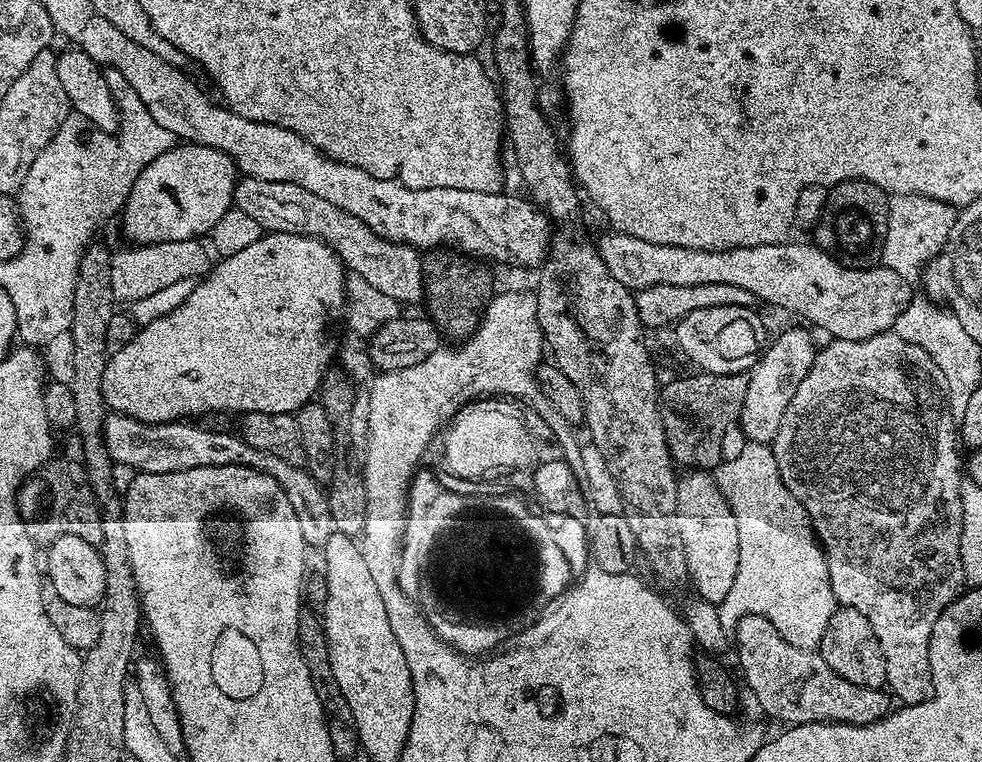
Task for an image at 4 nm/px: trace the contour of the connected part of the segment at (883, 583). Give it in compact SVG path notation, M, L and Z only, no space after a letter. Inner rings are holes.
M894 330L879 332L861 340L833 339L828 343L832 344L826 345L825 348L823 345L817 351L806 378L798 382L798 390L794 390L794 398L790 398L790 406L786 406L786 414L782 414L782 422L770 441L770 447L778 462L778 474L786 490L790 490L794 498L798 498L798 502L808 511L808 516L812 519L816 538L823 547L824 557L828 559L830 586L837 605L856 608L858 614L863 614L874 629L874 638L878 638L878 646L882 646L882 658L886 662L887 691L895 699L897 696L901 705L921 704L933 695L932 671L928 661L928 643L932 623L942 614L946 606L954 603L966 590L964 567L960 557L962 456L960 460L958 424L952 418L952 409L948 407L946 374L942 374L942 370L934 366L926 350L906 342Z

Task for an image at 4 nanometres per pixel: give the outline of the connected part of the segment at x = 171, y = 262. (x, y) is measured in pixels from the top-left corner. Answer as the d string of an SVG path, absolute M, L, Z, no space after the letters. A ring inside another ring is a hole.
M199 239L179 240L178 242L158 242L143 246L129 247L129 252L116 252L110 262L110 290L113 301L130 306L138 302L138 298L147 298L149 294L163 290L174 282L182 282L182 278L199 281L210 271L210 252L204 248Z

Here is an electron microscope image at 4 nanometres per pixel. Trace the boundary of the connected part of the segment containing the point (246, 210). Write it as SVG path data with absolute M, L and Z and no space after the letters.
M249 176L237 179L232 198L234 206L242 210L242 214L250 214L265 233L298 234L321 240L336 251L336 257L351 275L366 278L366 282L386 294L386 298L394 298L406 306L423 299L421 253L408 244L390 242L374 234L366 222L354 218L354 214L346 214L346 210L338 210L338 206L326 202L326 198L318 198L318 194L310 194L310 190L302 190L302 186L290 182L264 182L262 178Z

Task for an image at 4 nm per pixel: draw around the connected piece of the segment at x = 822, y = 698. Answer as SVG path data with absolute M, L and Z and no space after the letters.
M747 616L737 622L734 629L734 653L735 652L736 660L740 663L740 672L744 675L744 680L748 683L748 688L752 691L753 698L760 703L760 708L766 715L773 716L776 720L781 720L781 725L818 724L821 722L827 722L829 724L872 724L875 720L881 720L883 716L887 716L890 711L890 705L888 705L890 696L887 691L879 688L863 688L862 686L854 686L854 682L846 682L846 678L834 674L834 670L830 670L830 666L826 666L826 662L820 657L819 651L811 648L790 646L786 642L786 638L782 638L778 634L778 630L774 630L774 626L770 626L770 622L766 622L766 618L762 618L761 616Z

